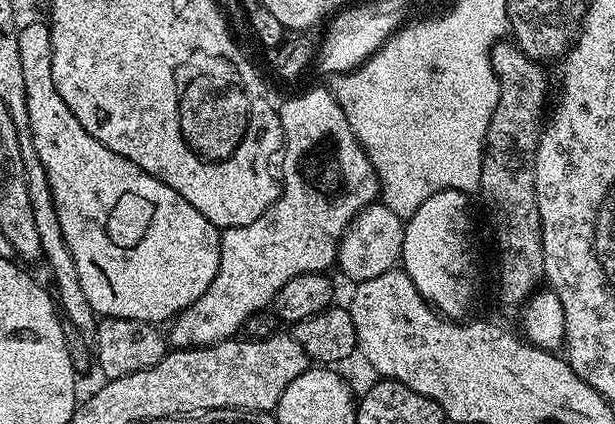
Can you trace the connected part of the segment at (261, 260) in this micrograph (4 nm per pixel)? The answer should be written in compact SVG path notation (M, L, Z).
M306 88L298 100L286 103L281 111L281 129L285 139L279 154L279 184L281 193L277 202L255 223L231 227L221 233L221 254L219 271L211 279L211 287L191 303L191 307L181 310L173 318L167 329L167 341L173 349L196 349L198 345L214 345L220 341L236 338L241 324L248 317L256 315L260 309L268 310L273 304L275 295L287 279L304 273L325 273L334 268L337 260L337 248L341 237L349 224L357 218L363 207L374 204L379 197L377 172L365 154L357 136L343 115L343 107L329 92L328 88Z

